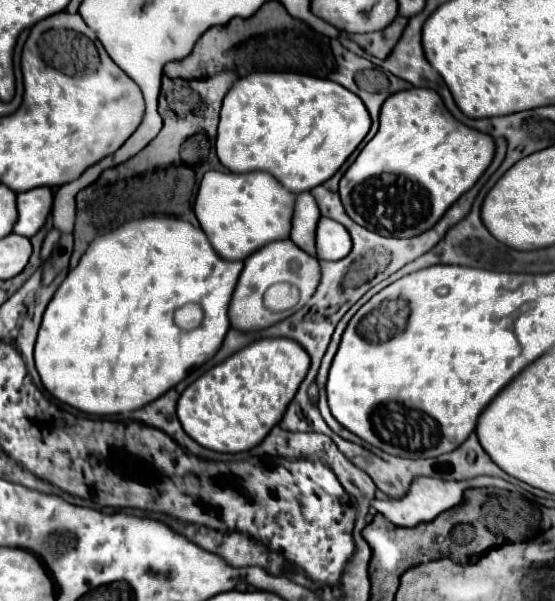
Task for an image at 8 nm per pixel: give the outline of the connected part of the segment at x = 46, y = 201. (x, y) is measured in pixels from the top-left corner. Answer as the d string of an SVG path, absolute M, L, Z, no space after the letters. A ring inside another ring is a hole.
M37 187L17 195L19 219L13 227L15 233L23 237L33 237L47 221L53 205L53 191L49 187Z

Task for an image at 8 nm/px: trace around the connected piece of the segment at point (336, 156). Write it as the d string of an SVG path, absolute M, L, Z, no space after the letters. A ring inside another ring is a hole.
M288 71L253 72L239 79L225 95L215 147L219 161L229 171L267 171L291 193L301 193L331 179L365 139L369 127L371 117L363 101L335 81Z

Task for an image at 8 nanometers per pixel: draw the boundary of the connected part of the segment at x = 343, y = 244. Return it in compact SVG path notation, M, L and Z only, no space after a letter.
M321 217L317 225L317 259L339 261L351 251L351 235L343 225Z

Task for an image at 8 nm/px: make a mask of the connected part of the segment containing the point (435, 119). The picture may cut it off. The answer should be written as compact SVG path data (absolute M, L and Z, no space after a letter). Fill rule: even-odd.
M413 87L391 95L383 103L379 131L341 177L339 195L347 215L361 227L387 237L415 237L431 229L445 215L445 211L477 183L489 167L493 155L495 143L489 135L459 123L433 89Z

